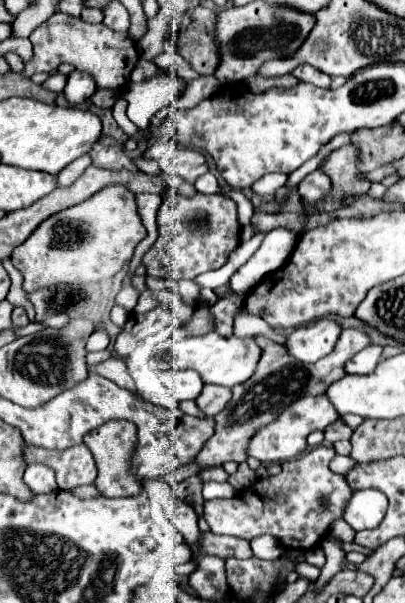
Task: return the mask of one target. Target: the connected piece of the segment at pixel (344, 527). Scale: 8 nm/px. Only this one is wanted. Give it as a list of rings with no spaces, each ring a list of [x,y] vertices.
[[[336,520],[336,522],[332,524],[332,534],[334,534],[336,538],[344,540],[344,542],[352,542],[352,538],[354,538],[356,532],[354,532],[344,520]]]

